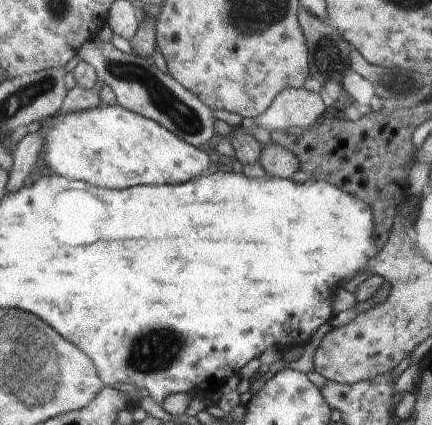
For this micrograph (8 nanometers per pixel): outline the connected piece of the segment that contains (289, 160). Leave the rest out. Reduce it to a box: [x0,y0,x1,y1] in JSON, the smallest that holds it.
[259,141,300,180]

